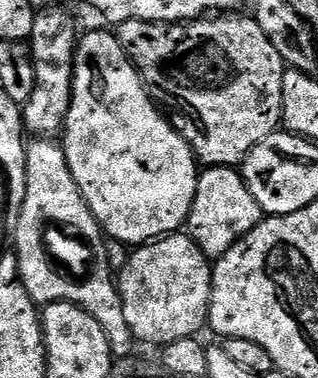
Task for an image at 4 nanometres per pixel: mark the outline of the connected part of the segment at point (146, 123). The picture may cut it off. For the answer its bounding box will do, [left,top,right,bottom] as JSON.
[63,30,199,248]

